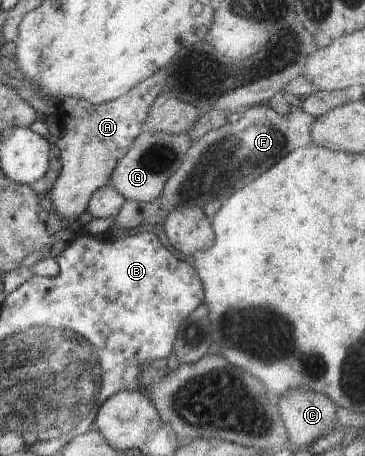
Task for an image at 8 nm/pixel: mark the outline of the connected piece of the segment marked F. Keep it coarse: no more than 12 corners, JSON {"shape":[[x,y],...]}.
{"shape":[[218,113],[162,194],[125,200],[109,233],[202,208],[301,146],[316,118]]}

